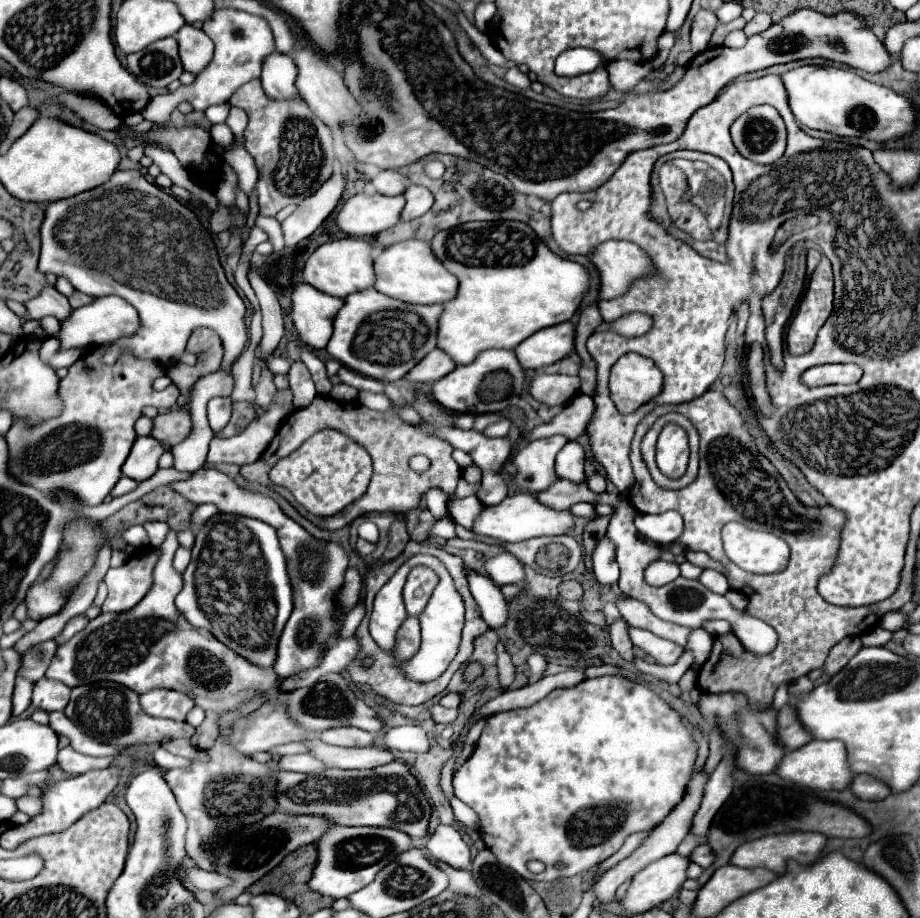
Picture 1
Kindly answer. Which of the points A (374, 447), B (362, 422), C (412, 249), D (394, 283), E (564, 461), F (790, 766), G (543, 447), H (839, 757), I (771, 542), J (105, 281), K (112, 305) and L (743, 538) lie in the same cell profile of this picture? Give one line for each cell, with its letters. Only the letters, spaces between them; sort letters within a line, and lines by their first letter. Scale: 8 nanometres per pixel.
A B
C D
E
F H
G
I L
J
K

